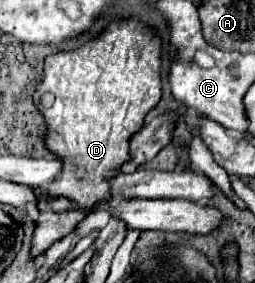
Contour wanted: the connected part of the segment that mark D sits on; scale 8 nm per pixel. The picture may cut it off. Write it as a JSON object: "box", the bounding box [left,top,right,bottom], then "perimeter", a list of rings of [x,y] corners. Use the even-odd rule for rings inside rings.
{"box":[32,20,160,256],"perimeter":[[[134,20],[114,22],[102,36],[82,48],[46,58],[44,80],[36,88],[34,100],[46,92],[54,94],[54,104],[44,110],[50,128],[46,146],[62,156],[66,164],[64,174],[54,180],[46,192],[72,200],[74,208],[64,214],[54,214],[46,202],[40,202],[40,218],[32,240],[34,256],[72,232],[94,204],[106,198],[106,178],[128,160],[130,136],[142,128],[144,116],[160,100],[160,40],[150,28]],[[54,216],[60,220],[60,228],[54,228]]]}

